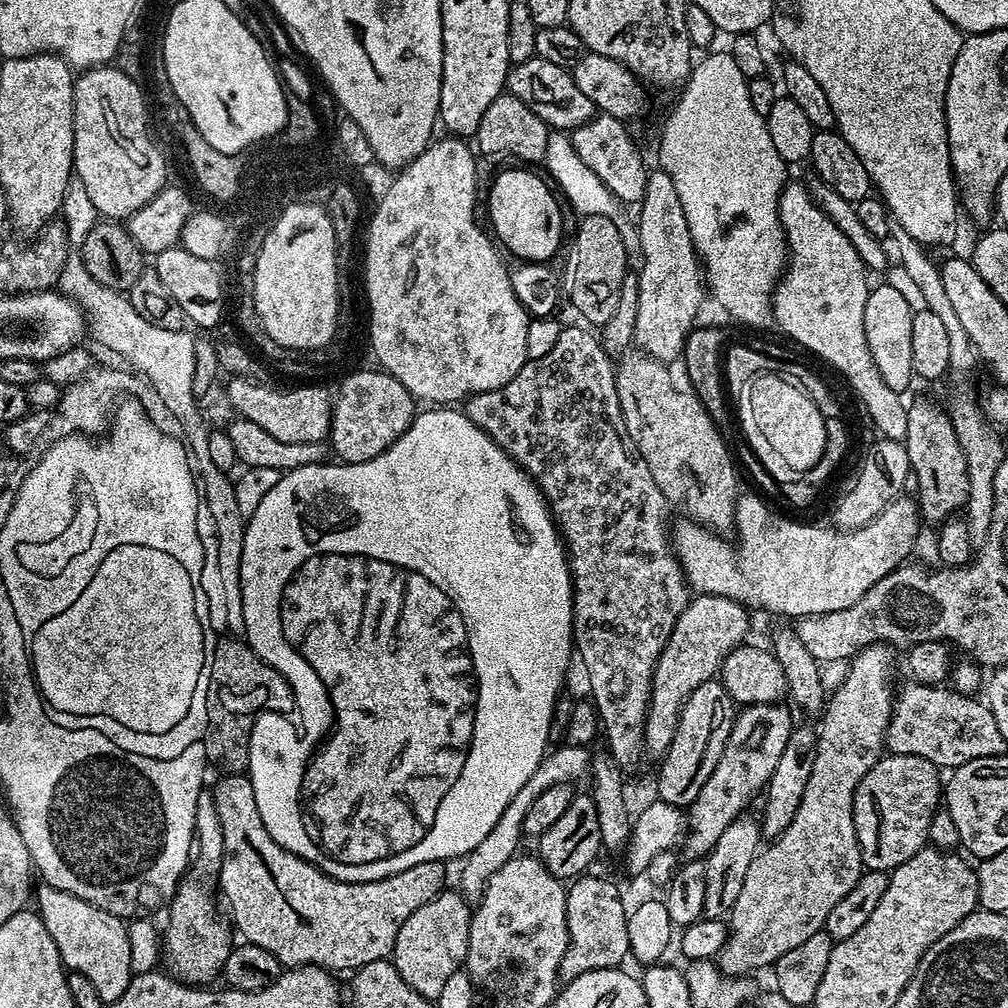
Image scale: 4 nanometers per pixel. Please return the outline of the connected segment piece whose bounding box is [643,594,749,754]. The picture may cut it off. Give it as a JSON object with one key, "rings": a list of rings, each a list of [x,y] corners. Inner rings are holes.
{"rings":[[[700,594],[685,603],[682,614],[672,627],[668,644],[660,651],[656,672],[652,675],[652,698],[648,715],[644,718],[643,743],[649,744],[656,754],[663,754],[672,741],[684,699],[702,686],[702,682],[713,679],[719,673],[726,653],[745,643],[747,614],[745,605],[725,596]]]}

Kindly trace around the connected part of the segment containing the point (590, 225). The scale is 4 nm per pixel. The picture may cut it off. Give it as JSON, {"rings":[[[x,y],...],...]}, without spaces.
{"rings":[[[608,214],[583,217],[569,244],[572,245],[564,260],[564,274],[562,272],[563,291],[568,291],[573,306],[589,320],[589,325],[603,326],[618,306],[624,278],[630,272],[630,250],[622,242],[622,234],[618,234],[618,226],[614,226],[612,216]]]}

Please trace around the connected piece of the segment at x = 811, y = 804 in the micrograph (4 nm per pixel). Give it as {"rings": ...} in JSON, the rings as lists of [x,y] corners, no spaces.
{"rings":[[[873,646],[864,648],[855,656],[851,657],[850,663],[847,665],[848,677],[841,682],[836,688],[836,693],[831,693],[830,699],[827,701],[826,707],[819,717],[820,732],[818,731],[818,739],[816,742],[816,757],[814,758],[814,766],[810,770],[810,782],[806,782],[806,790],[802,794],[802,802],[798,806],[798,810],[794,814],[794,818],[790,822],[790,826],[786,826],[786,830],[777,840],[771,841],[763,850],[757,851],[756,857],[750,862],[750,866],[746,870],[746,882],[742,882],[742,894],[738,894],[738,902],[734,902],[730,913],[730,927],[728,929],[728,940],[718,955],[718,967],[722,972],[730,976],[744,976],[751,974],[755,968],[764,968],[775,965],[778,958],[782,958],[782,954],[786,954],[790,950],[794,950],[794,946],[800,946],[802,942],[806,942],[806,938],[810,938],[814,933],[821,931],[826,922],[826,918],[830,914],[830,910],[834,910],[837,902],[842,902],[842,898],[846,894],[850,894],[850,890],[858,882],[858,878],[862,874],[862,865],[860,862],[860,847],[856,841],[856,831],[854,830],[854,822],[852,821],[852,803],[854,802],[854,794],[858,782],[862,782],[862,778],[870,769],[876,765],[876,761],[882,755],[882,737],[885,735],[886,729],[890,723],[890,717],[894,711],[894,688],[892,692],[892,656],[893,653],[884,646]]]}

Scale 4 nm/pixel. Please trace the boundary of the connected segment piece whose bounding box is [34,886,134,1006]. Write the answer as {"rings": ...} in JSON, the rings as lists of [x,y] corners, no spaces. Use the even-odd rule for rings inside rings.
{"rings":[[[47,886],[41,889],[37,896],[35,893],[34,904],[36,900],[38,915],[46,930],[50,930],[50,938],[54,938],[54,946],[58,946],[58,954],[64,961],[65,969],[86,974],[94,990],[98,990],[98,998],[102,998],[105,1005],[111,1006],[115,1000],[122,998],[134,975],[130,962],[128,924],[121,917],[110,914],[74,894]]]}

